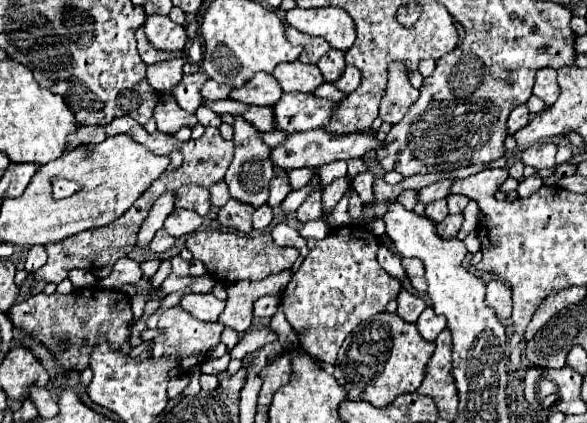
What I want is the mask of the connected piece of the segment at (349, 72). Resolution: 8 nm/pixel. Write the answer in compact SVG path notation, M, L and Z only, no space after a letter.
M346 67L342 79L334 81L334 87L338 87L342 93L350 93L358 87L360 83L360 75L358 75L358 69L356 67Z

